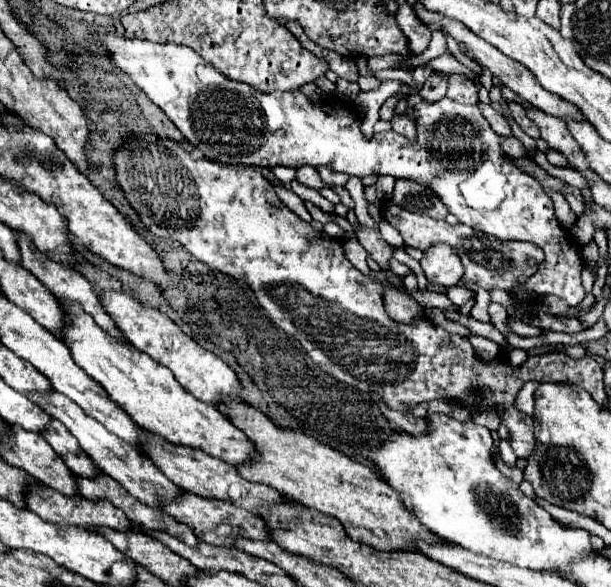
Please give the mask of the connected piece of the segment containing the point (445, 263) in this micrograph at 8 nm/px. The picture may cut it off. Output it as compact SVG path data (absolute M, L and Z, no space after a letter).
M433 244L421 258L421 268L431 284L445 288L457 286L463 278L463 264L447 244Z

